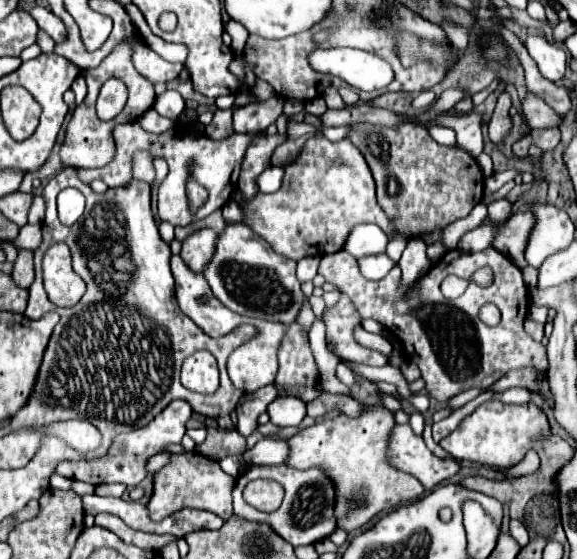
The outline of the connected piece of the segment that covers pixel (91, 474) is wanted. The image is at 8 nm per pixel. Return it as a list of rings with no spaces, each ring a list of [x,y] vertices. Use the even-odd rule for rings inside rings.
[[[177,399],[171,401],[171,405],[167,405],[167,409],[163,413],[159,413],[145,429],[137,429],[135,433],[123,433],[119,437],[115,437],[109,453],[101,459],[91,459],[91,461],[63,461],[57,467],[57,473],[69,479],[77,479],[77,481],[85,481],[91,485],[101,485],[101,483],[123,483],[127,487],[137,487],[145,477],[147,477],[147,461],[161,453],[167,445],[171,443],[181,443],[183,435],[185,435],[185,425],[191,419],[191,405],[187,405],[187,401]]]

